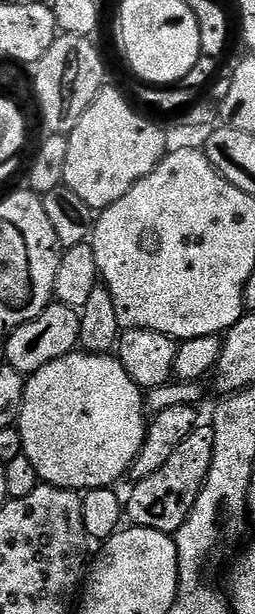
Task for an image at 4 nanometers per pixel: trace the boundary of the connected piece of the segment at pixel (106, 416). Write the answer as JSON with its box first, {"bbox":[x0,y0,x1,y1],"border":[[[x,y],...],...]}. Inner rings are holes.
{"bbox":[16,352,148,492],"border":[[[75,352],[64,356],[60,360],[52,360],[52,364],[44,364],[44,368],[40,368],[35,374],[29,375],[26,378],[26,391],[24,392],[24,400],[18,413],[16,425],[22,437],[22,452],[28,460],[32,460],[32,468],[36,468],[39,479],[45,485],[58,486],[61,490],[72,490],[75,492],[105,490],[118,484],[114,482],[120,481],[125,474],[129,475],[131,473],[134,460],[146,439],[148,411],[146,409],[142,387],[134,383],[132,376],[128,376],[128,372],[124,372],[124,368],[119,364],[117,357],[110,354]]]}

